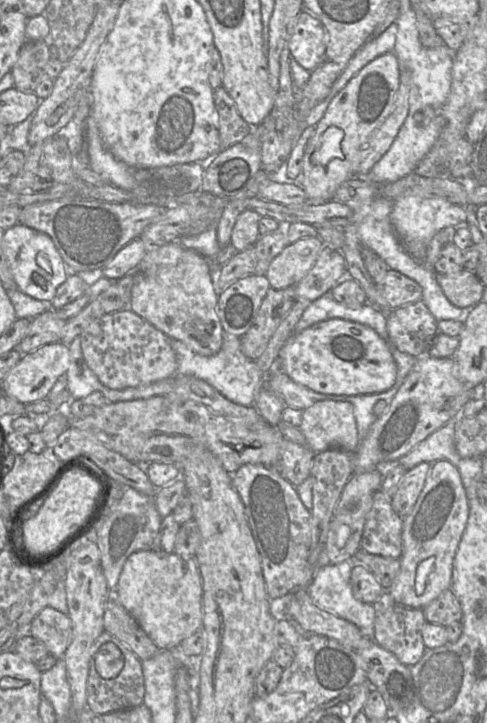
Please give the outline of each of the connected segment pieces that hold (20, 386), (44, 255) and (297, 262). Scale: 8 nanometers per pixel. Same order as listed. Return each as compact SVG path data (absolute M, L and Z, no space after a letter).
M58 341L43 345L24 354L21 360L7 373L1 381L4 394L23 404L46 399L59 377L65 375L70 365L68 345Z
M17 223L4 231L3 252L17 288L37 300L51 302L57 288L65 282L68 275L75 274L74 272L69 271L49 235L23 224Z
M318 236L287 245L268 266L266 277L270 287L294 287L313 267L321 249L322 241Z

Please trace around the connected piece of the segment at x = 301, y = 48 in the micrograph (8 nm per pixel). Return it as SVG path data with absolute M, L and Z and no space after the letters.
M306 11L295 19L289 40L290 55L308 71L321 64L327 46L327 32L322 22Z

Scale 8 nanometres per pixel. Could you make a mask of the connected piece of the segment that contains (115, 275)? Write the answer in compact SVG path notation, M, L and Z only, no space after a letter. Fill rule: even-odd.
M141 238L132 240L103 267L103 277L116 280L133 272L145 256L148 248L148 245Z

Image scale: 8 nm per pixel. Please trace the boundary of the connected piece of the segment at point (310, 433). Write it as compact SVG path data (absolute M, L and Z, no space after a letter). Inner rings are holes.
M317 401L302 411L299 429L314 453L332 448L355 452L359 445L354 409L349 402Z

